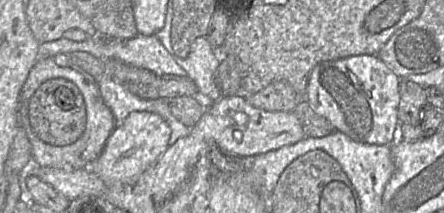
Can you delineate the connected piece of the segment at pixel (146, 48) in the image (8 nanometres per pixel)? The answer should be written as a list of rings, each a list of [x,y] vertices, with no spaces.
[[[137,34],[134,38],[129,40],[89,37],[86,41],[83,42],[74,42],[62,37],[56,41],[40,43],[38,58],[53,58],[58,54],[69,55],[73,52],[86,52],[99,59],[114,59],[129,66],[151,71],[158,76],[187,76],[187,73],[184,71],[184,69],[182,69],[174,61],[173,57],[168,53],[162,43],[155,36],[143,36],[140,34]]]

